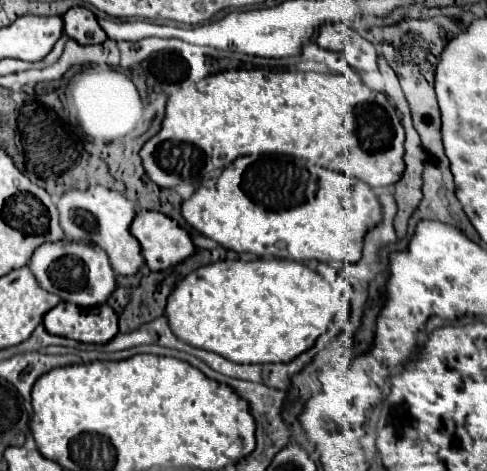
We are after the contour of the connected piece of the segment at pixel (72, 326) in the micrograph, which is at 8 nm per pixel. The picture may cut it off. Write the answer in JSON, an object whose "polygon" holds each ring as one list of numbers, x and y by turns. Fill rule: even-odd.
{"polygon":[[59,302,45,314,43,324,49,334,91,344,105,344,117,334,117,314,107,304,81,308,69,302]]}

